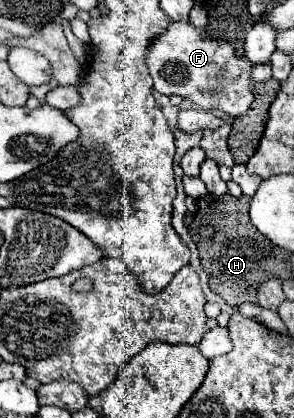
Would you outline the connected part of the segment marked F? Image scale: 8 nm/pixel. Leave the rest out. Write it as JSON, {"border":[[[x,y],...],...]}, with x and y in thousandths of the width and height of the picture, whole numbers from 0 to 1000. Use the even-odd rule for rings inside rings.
{"border":[[[585,53],[565,77],[531,86],[497,120],[497,153],[524,191],[524,215],[565,230],[619,230],[653,239],[694,263],[741,258],[782,278],[816,278],[864,239],[850,177],[850,148],[830,134],[803,134],[796,115],[769,96],[728,96],[694,72],[633,53]]]}

